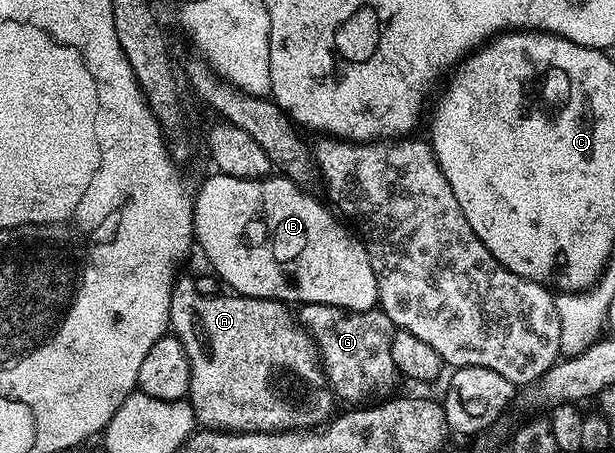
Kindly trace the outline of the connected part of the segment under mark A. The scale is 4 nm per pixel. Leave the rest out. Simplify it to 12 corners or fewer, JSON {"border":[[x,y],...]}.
{"border":[[176,276],[196,422],[318,427],[332,389],[284,302]]}

